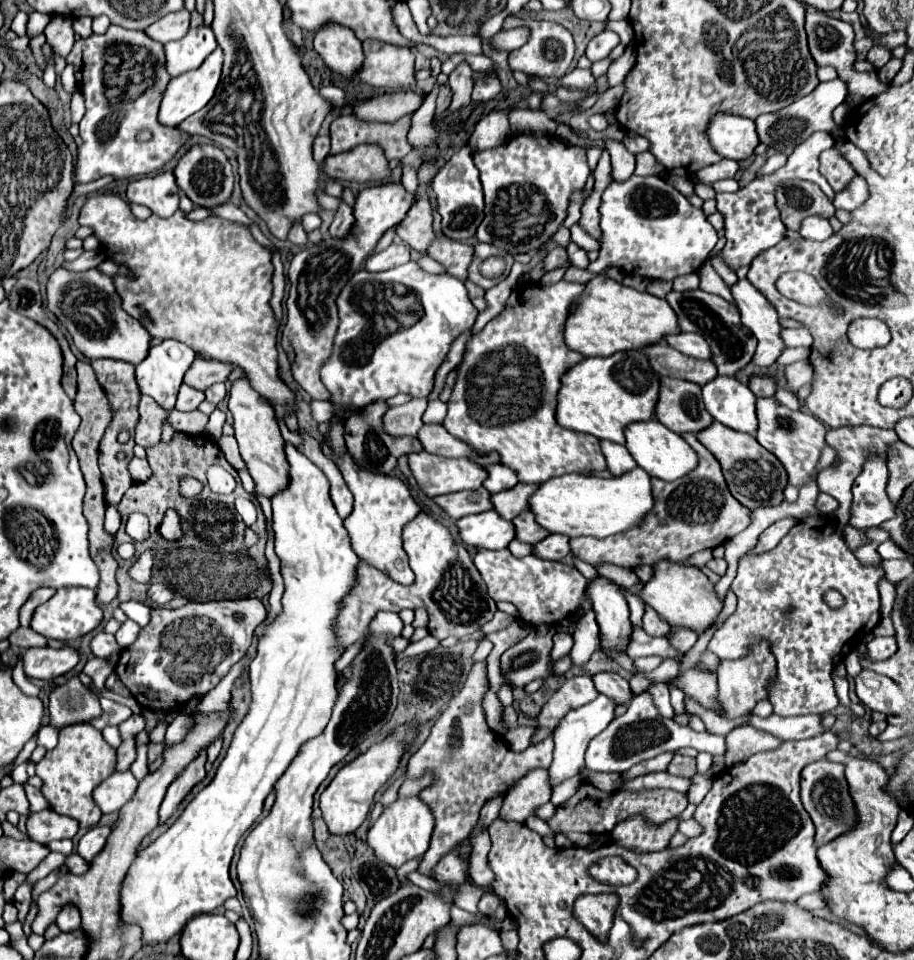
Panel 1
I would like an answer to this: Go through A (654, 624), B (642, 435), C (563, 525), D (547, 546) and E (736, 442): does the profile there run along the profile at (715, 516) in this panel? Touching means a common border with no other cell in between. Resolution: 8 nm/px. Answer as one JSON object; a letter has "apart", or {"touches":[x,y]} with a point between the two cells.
{"A":"apart","B":{"touches":[689,471]},"C":{"touches":[627,529]},"D":{"touches":[570,545]},"E":{"touches":[722,473]}}

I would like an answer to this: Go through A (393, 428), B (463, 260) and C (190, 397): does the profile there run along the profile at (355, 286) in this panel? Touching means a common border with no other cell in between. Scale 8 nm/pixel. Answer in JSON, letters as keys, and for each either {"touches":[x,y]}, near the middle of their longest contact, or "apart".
{"A":{"touches":[419,397]},"B":{"touches":[454,277]},"C":"apart"}

